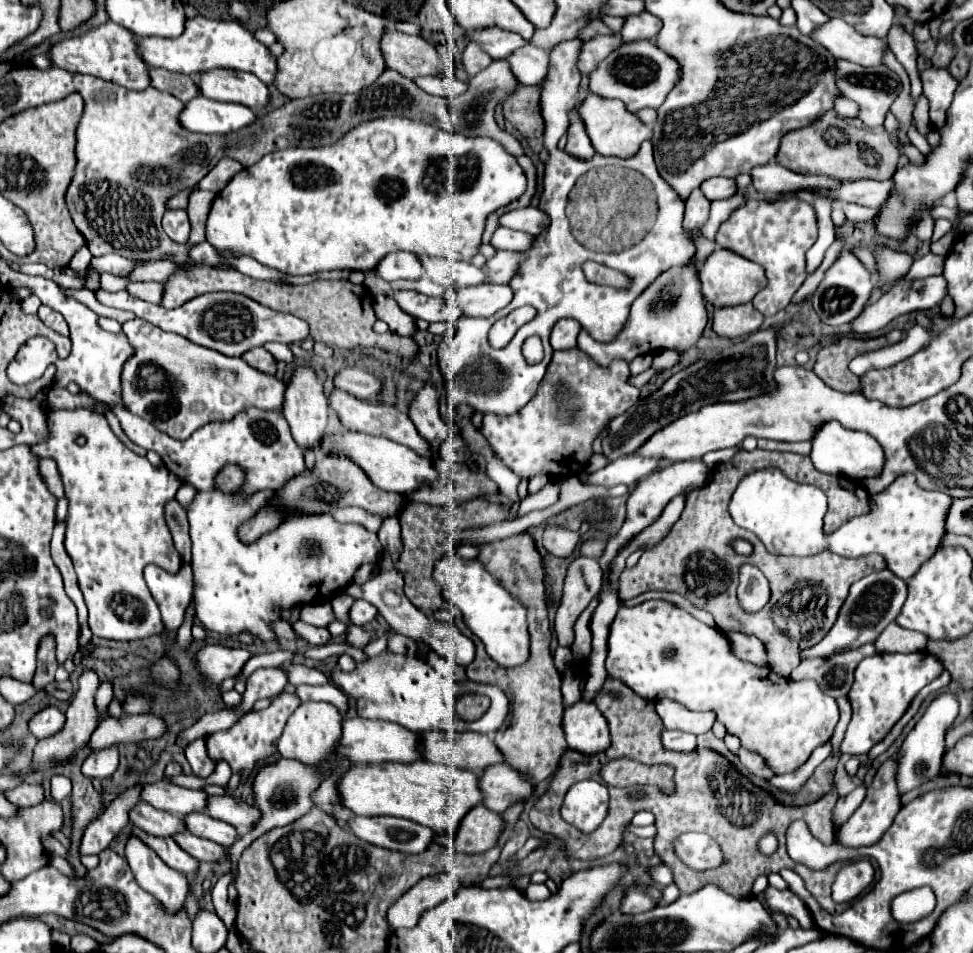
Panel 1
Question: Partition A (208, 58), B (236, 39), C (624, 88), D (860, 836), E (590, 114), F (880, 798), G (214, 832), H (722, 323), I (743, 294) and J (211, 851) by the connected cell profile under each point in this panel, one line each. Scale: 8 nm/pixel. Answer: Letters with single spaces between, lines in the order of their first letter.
A B
C
D F
E
G
H
I
J

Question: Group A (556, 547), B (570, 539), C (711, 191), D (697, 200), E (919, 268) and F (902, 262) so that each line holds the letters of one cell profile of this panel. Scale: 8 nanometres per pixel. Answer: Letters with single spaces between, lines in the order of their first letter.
A B
C
D
E
F

